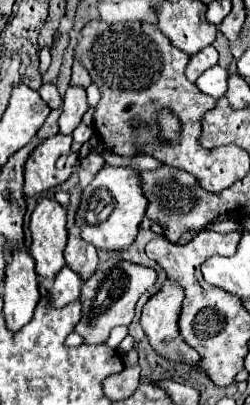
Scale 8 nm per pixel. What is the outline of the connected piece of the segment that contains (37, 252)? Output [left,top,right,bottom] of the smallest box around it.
[31,198,67,280]

